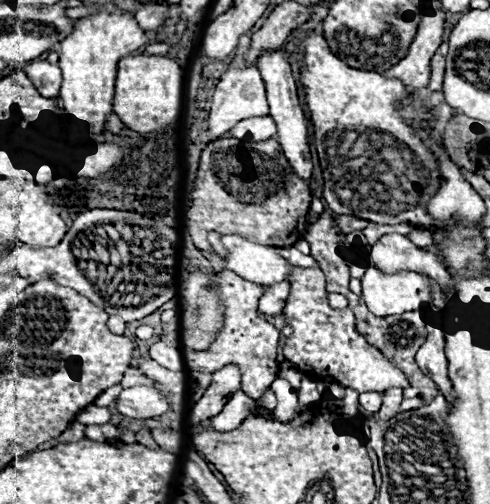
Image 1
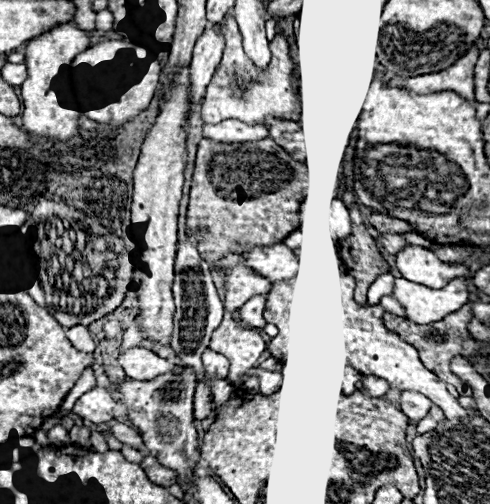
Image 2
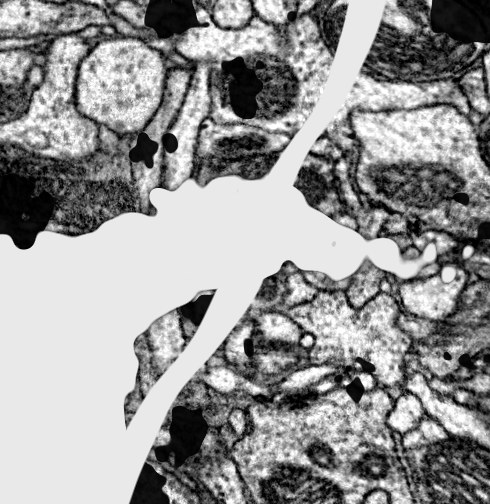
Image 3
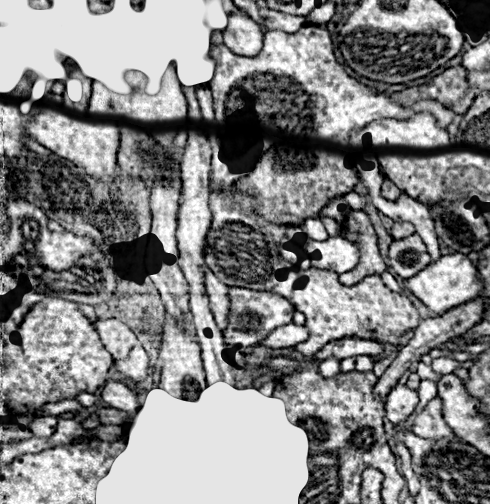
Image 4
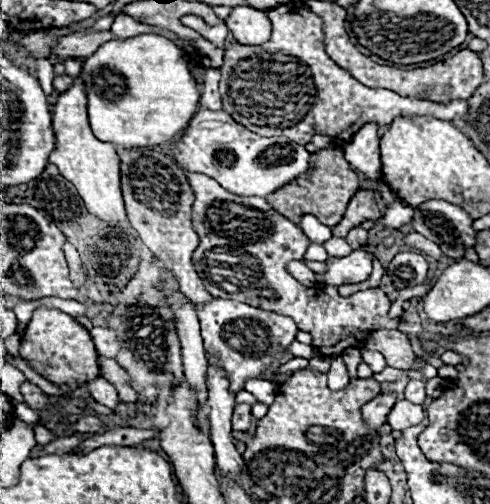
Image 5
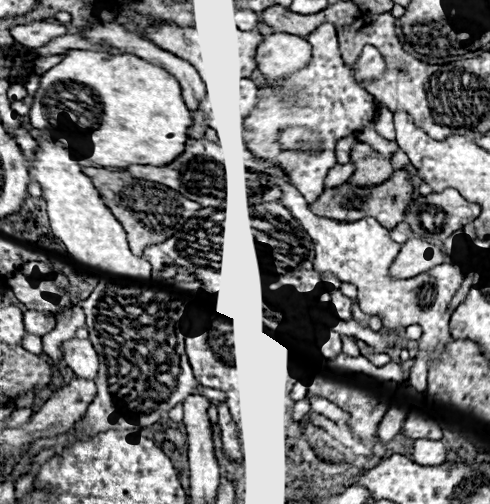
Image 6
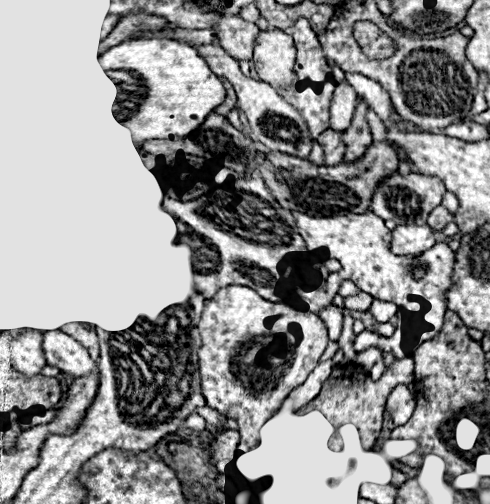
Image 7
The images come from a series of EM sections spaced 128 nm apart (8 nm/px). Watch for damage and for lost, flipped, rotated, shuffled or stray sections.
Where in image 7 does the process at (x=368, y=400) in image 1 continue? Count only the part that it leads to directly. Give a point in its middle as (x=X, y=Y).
(x=400, y=401)

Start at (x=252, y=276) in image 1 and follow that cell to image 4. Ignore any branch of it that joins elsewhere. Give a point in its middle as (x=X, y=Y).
(x=337, y=254)

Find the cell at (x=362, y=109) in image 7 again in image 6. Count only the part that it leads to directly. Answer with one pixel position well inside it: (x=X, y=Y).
(x=369, y=169)

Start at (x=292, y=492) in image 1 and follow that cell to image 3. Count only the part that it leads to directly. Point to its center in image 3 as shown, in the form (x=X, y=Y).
(x=350, y=424)

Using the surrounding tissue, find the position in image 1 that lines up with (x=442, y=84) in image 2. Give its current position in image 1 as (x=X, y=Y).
(x=400, y=79)

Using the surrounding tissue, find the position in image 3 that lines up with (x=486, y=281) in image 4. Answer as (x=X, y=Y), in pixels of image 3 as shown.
(x=488, y=293)

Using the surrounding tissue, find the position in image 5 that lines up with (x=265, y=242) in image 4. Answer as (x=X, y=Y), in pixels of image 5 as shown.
(x=264, y=261)

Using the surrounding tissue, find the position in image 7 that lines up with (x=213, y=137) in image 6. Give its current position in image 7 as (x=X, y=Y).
(x=231, y=111)

